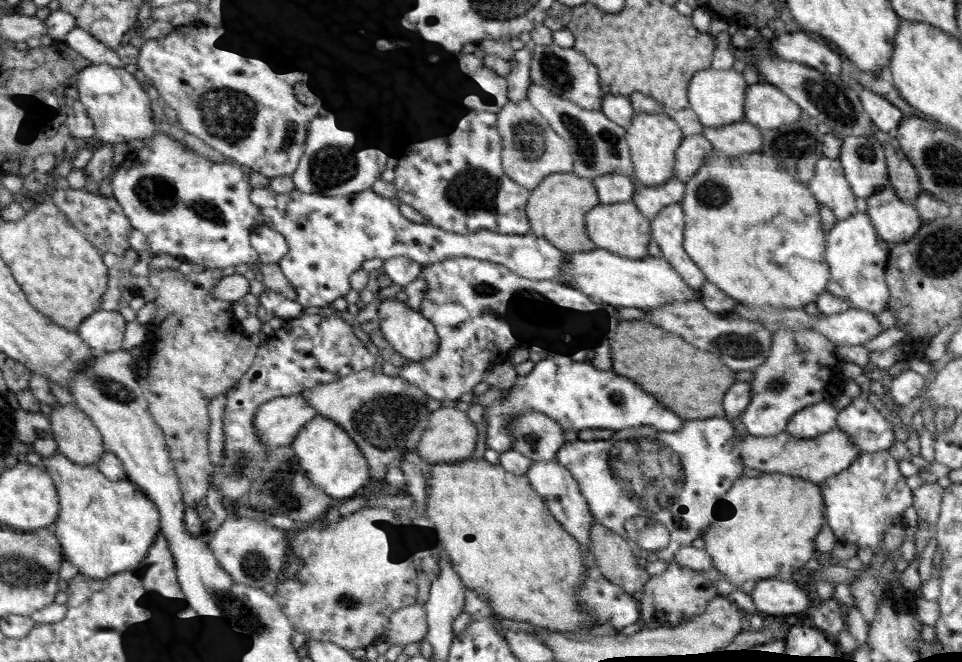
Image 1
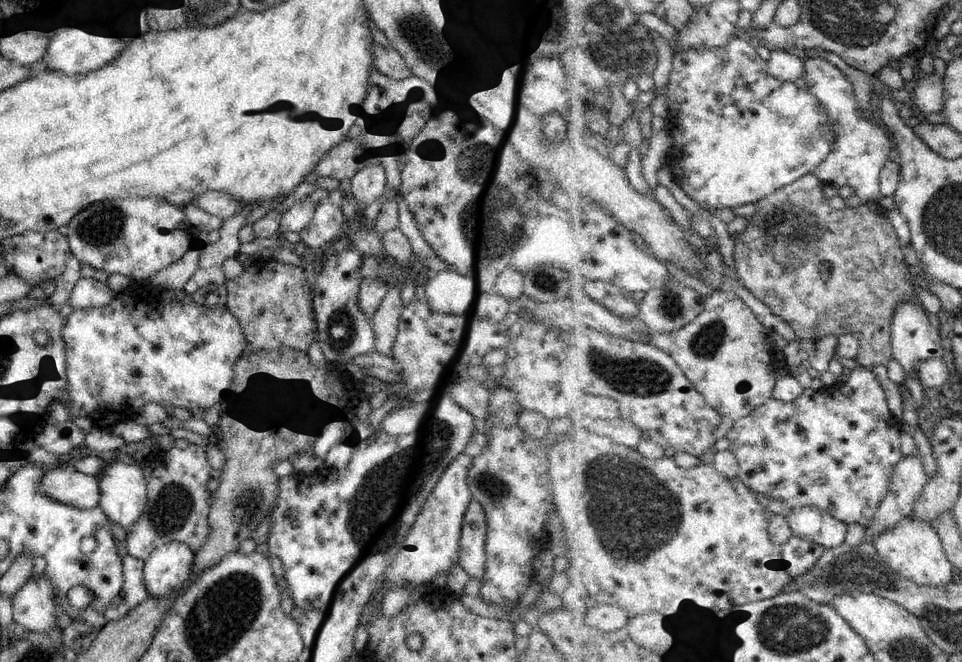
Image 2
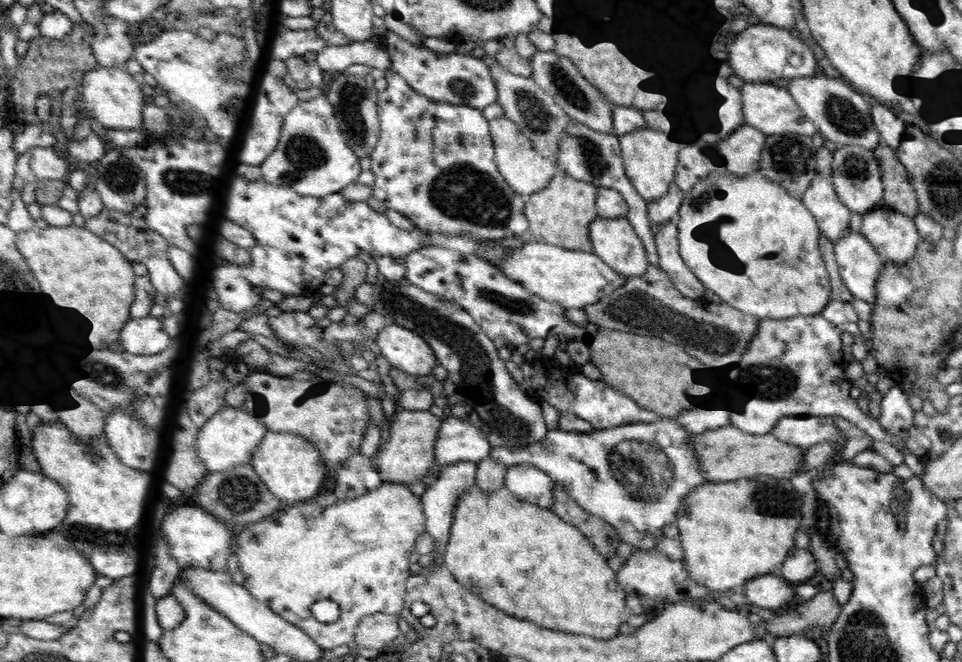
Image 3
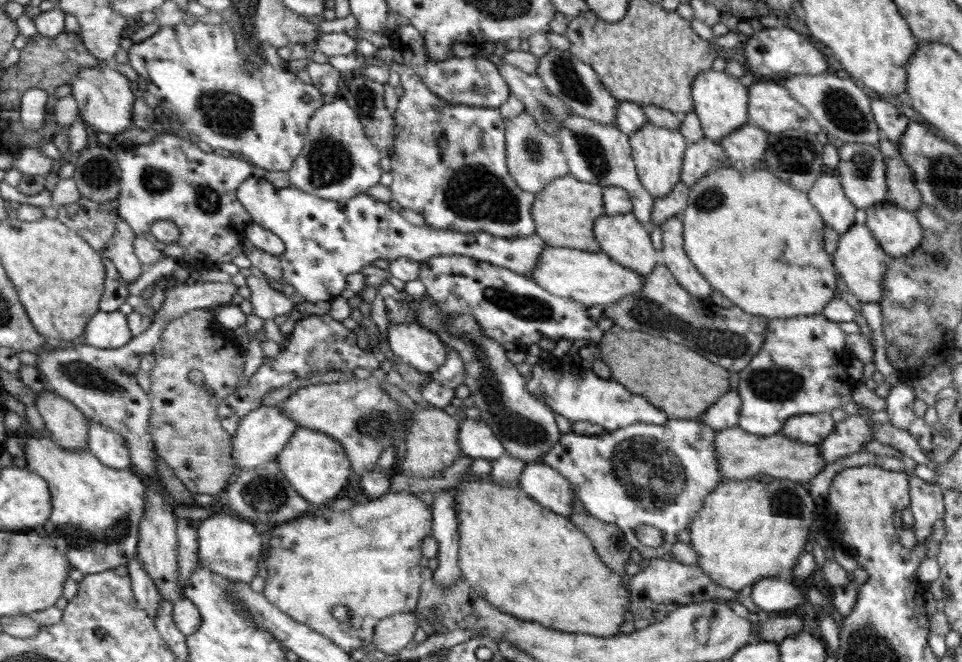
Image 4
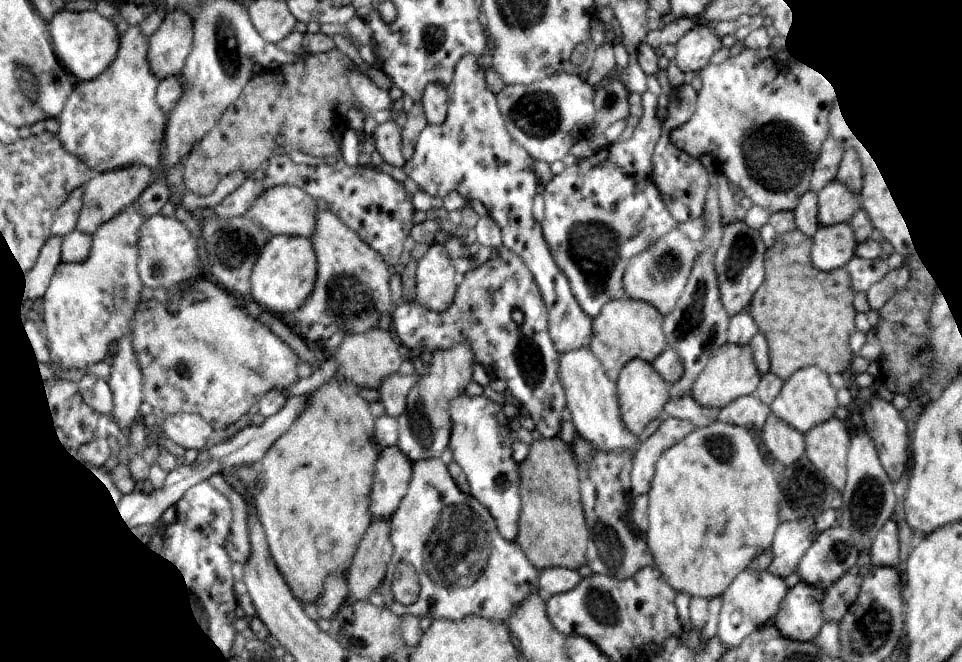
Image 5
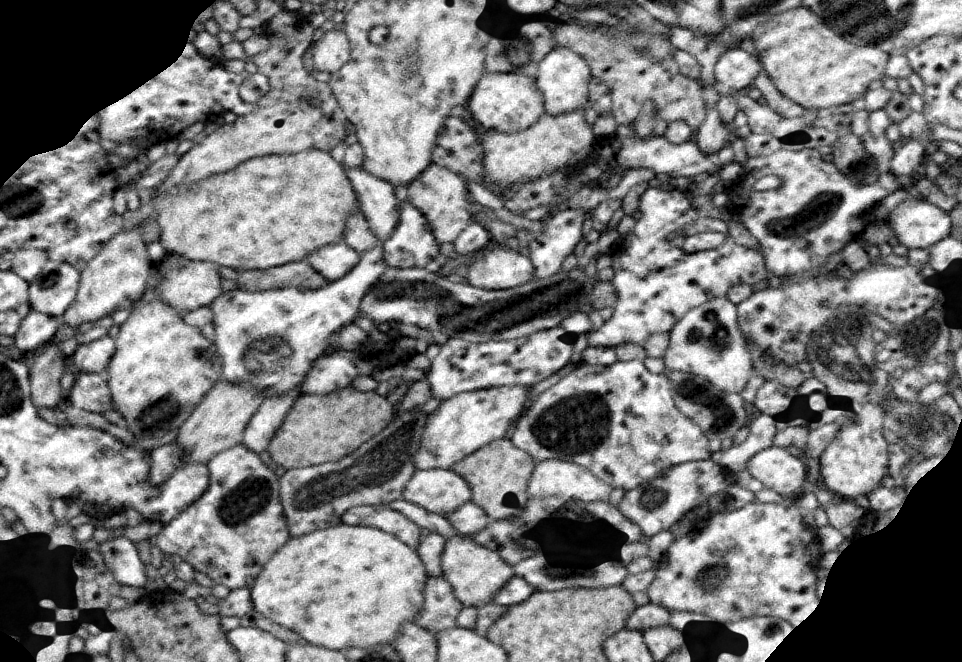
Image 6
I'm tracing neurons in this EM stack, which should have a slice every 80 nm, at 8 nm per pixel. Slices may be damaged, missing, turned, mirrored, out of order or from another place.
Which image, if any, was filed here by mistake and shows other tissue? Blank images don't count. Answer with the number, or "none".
2

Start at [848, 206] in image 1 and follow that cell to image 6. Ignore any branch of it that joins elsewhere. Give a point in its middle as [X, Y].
[309, 661]

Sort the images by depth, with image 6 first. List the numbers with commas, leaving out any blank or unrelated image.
6, 3, 4, 5, 1

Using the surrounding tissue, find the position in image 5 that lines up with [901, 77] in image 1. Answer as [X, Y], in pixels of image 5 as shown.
[926, 538]

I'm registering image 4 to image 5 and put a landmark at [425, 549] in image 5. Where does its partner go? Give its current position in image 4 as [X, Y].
[631, 499]

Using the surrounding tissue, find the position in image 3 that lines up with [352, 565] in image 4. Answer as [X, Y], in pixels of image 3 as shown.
[337, 563]

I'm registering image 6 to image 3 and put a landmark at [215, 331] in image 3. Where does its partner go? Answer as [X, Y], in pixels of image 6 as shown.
[641, 161]

